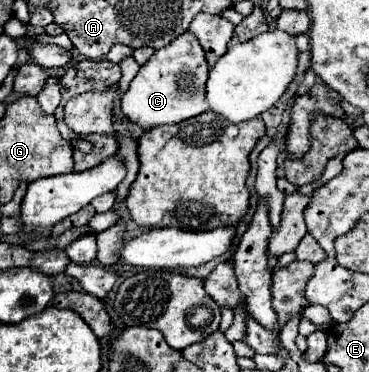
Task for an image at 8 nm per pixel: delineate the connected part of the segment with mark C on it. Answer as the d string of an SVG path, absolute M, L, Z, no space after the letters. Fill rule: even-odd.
M185 32L181 34L181 38L175 38L169 46L157 50L149 58L149 62L141 66L129 90L121 98L121 110L131 122L141 126L143 130L163 124L177 124L187 118L199 116L201 112L209 110L209 104L205 100L207 76L209 64L205 62L205 54L201 54L197 38Z

